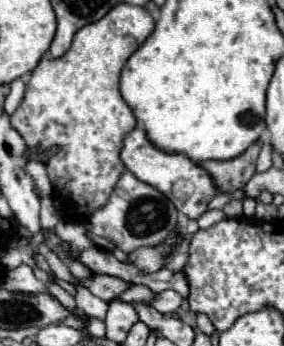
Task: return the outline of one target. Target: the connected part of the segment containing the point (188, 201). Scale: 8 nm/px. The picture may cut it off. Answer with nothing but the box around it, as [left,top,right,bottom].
[121,124,221,220]

